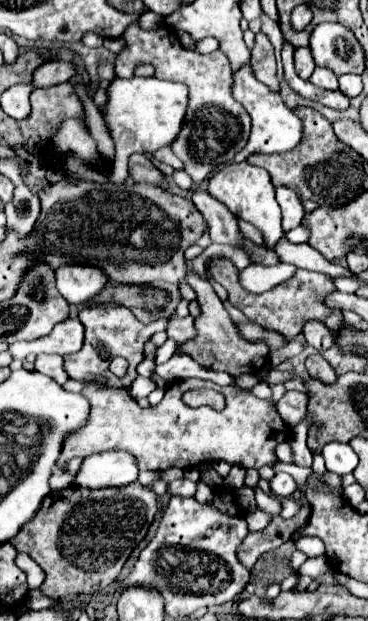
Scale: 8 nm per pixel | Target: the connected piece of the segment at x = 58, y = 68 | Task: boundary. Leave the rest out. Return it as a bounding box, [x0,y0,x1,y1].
[32,60,78,86]

